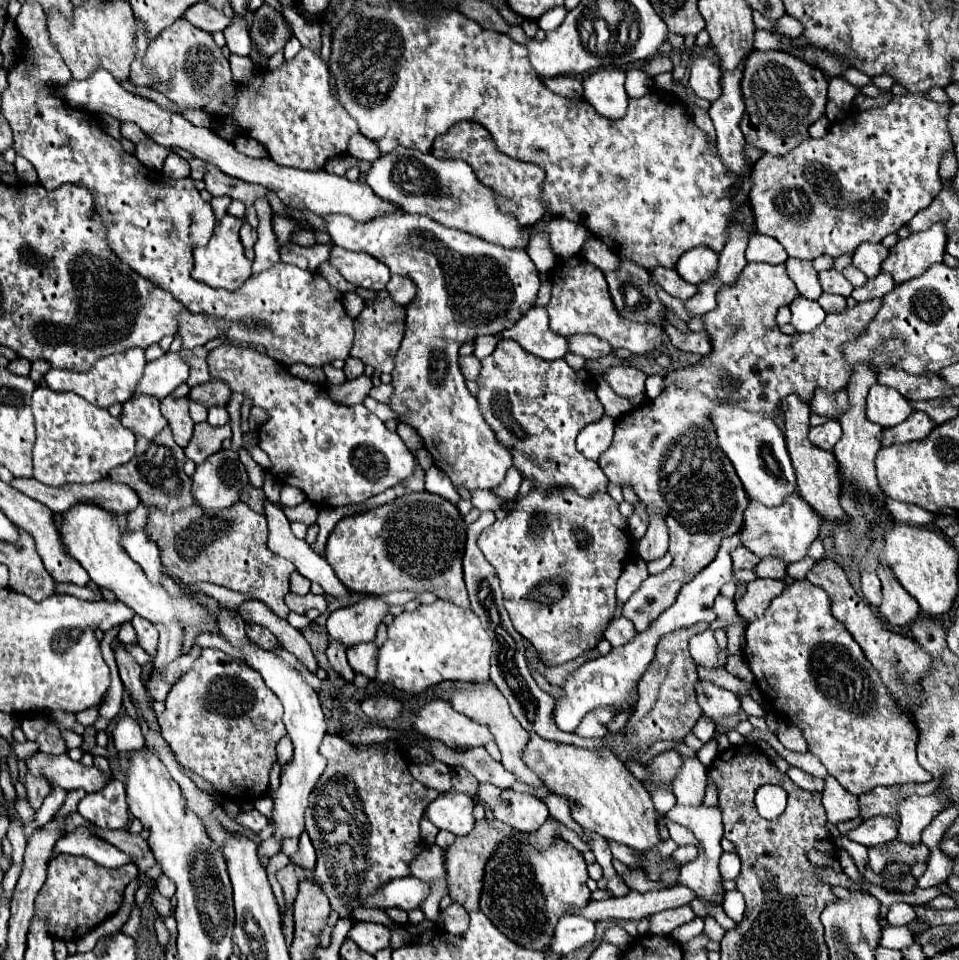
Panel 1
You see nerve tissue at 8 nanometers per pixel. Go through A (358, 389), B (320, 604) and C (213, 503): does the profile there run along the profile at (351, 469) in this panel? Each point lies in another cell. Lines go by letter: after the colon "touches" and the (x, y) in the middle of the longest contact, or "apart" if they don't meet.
A: touches (338, 401)
B: apart
C: touches (240, 392)

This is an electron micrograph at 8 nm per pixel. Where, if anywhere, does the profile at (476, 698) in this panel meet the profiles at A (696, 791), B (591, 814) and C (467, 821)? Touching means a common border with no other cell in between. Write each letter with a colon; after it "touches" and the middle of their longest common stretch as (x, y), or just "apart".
A: apart
B: touches (527, 765)
C: apart

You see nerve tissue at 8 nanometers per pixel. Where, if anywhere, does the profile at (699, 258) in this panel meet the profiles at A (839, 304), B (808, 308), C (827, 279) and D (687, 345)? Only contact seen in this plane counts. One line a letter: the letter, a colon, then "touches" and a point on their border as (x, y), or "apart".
A: apart
B: apart
C: apart
D: apart

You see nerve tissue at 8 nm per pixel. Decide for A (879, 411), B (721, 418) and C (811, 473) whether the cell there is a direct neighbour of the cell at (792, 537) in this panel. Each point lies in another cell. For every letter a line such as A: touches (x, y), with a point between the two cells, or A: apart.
A: apart
B: touches (770, 505)
C: touches (808, 504)

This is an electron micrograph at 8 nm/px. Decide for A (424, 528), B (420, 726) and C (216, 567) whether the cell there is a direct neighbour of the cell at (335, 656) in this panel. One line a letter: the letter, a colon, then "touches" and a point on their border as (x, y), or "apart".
A: apart
B: apart
C: apart

